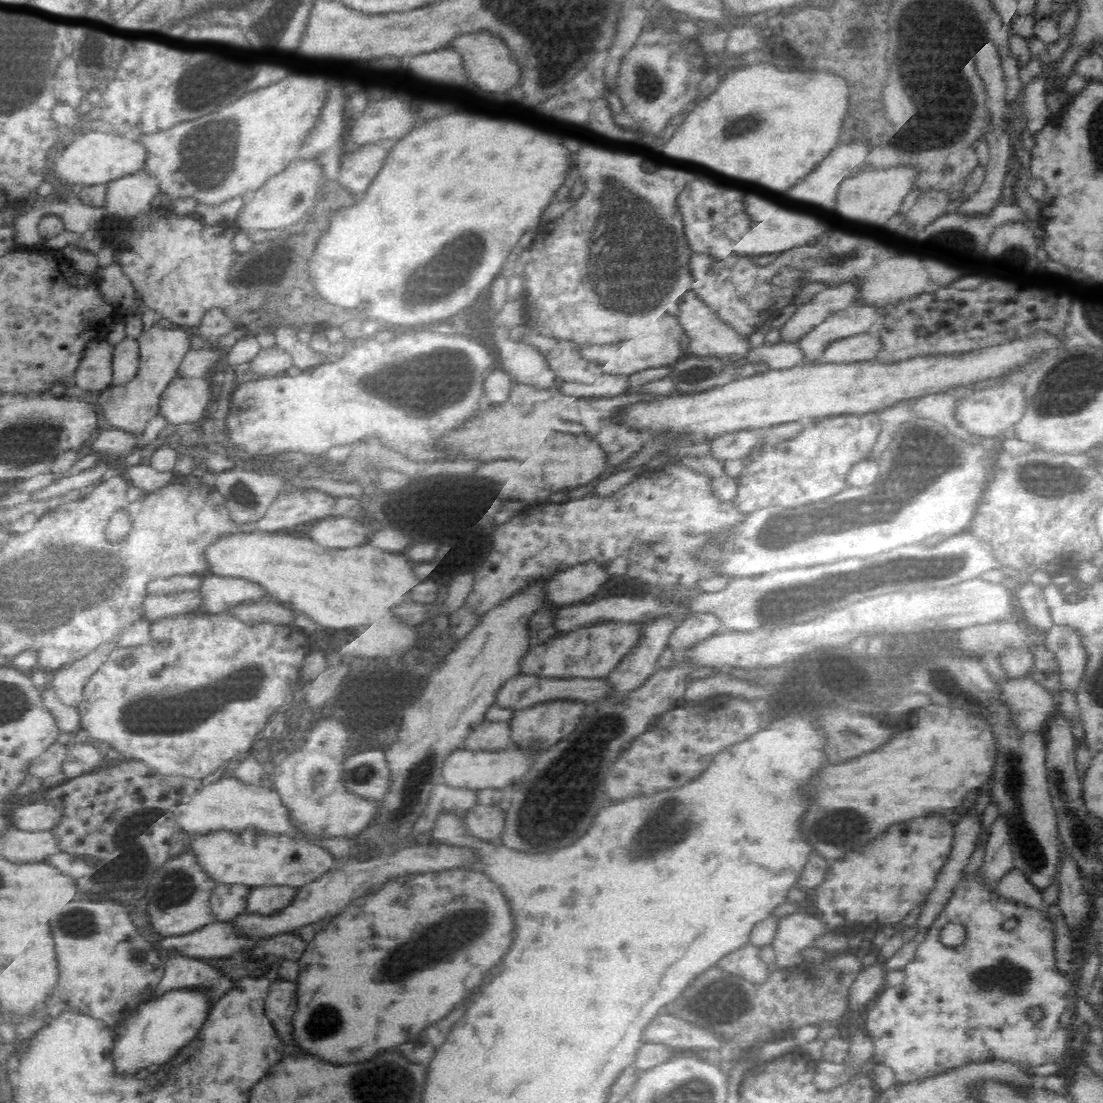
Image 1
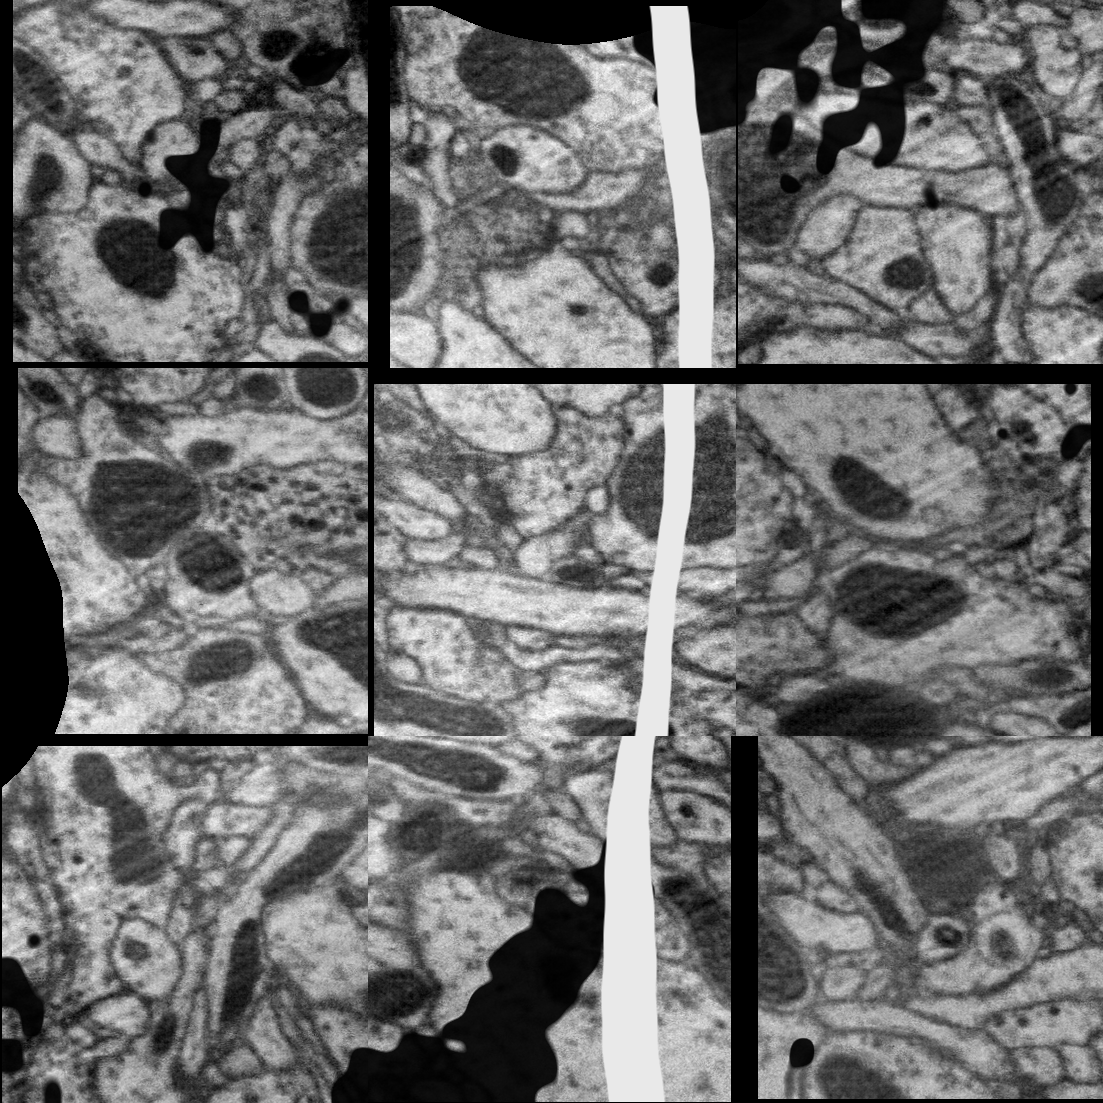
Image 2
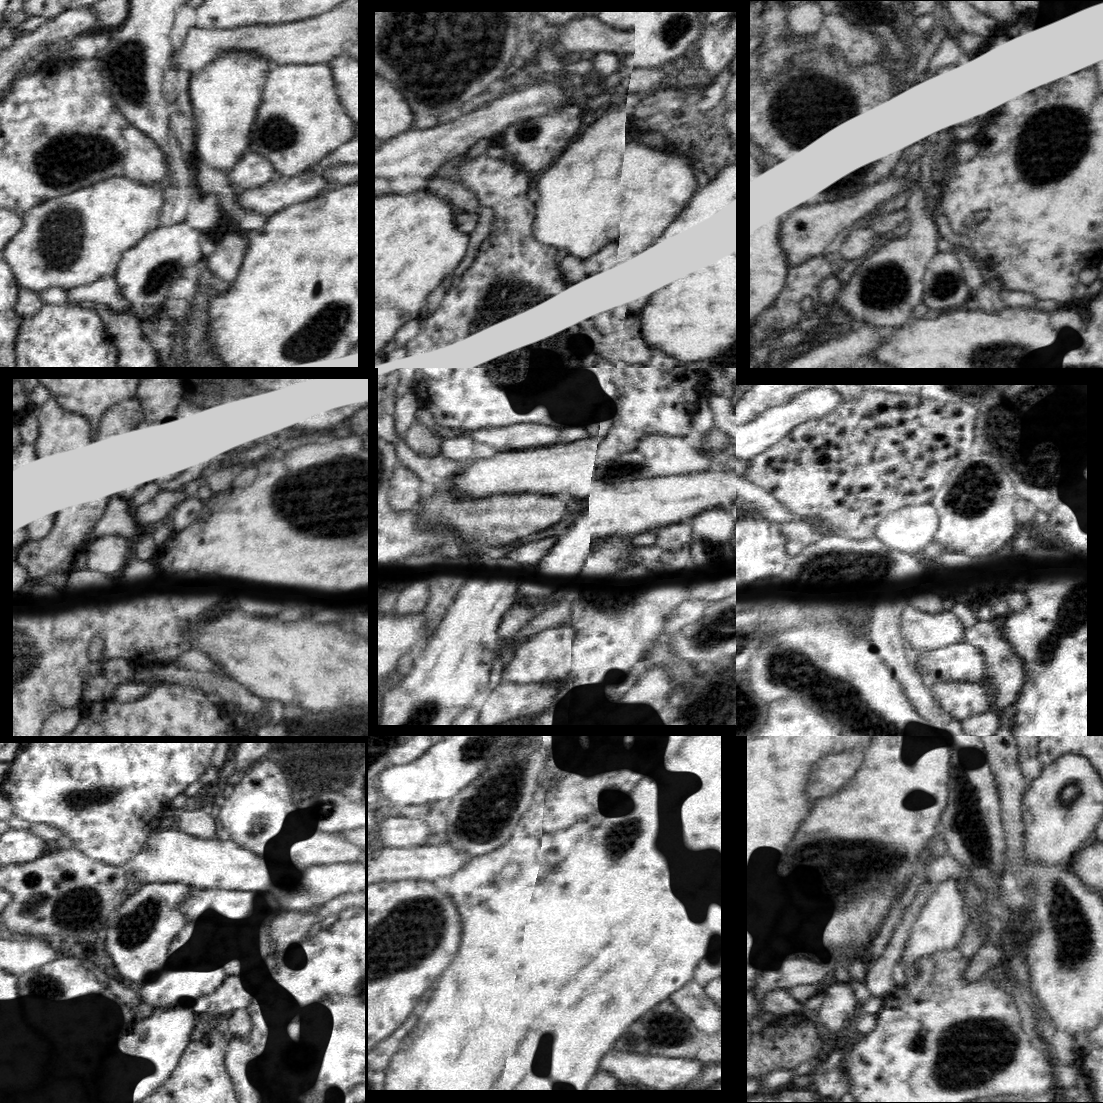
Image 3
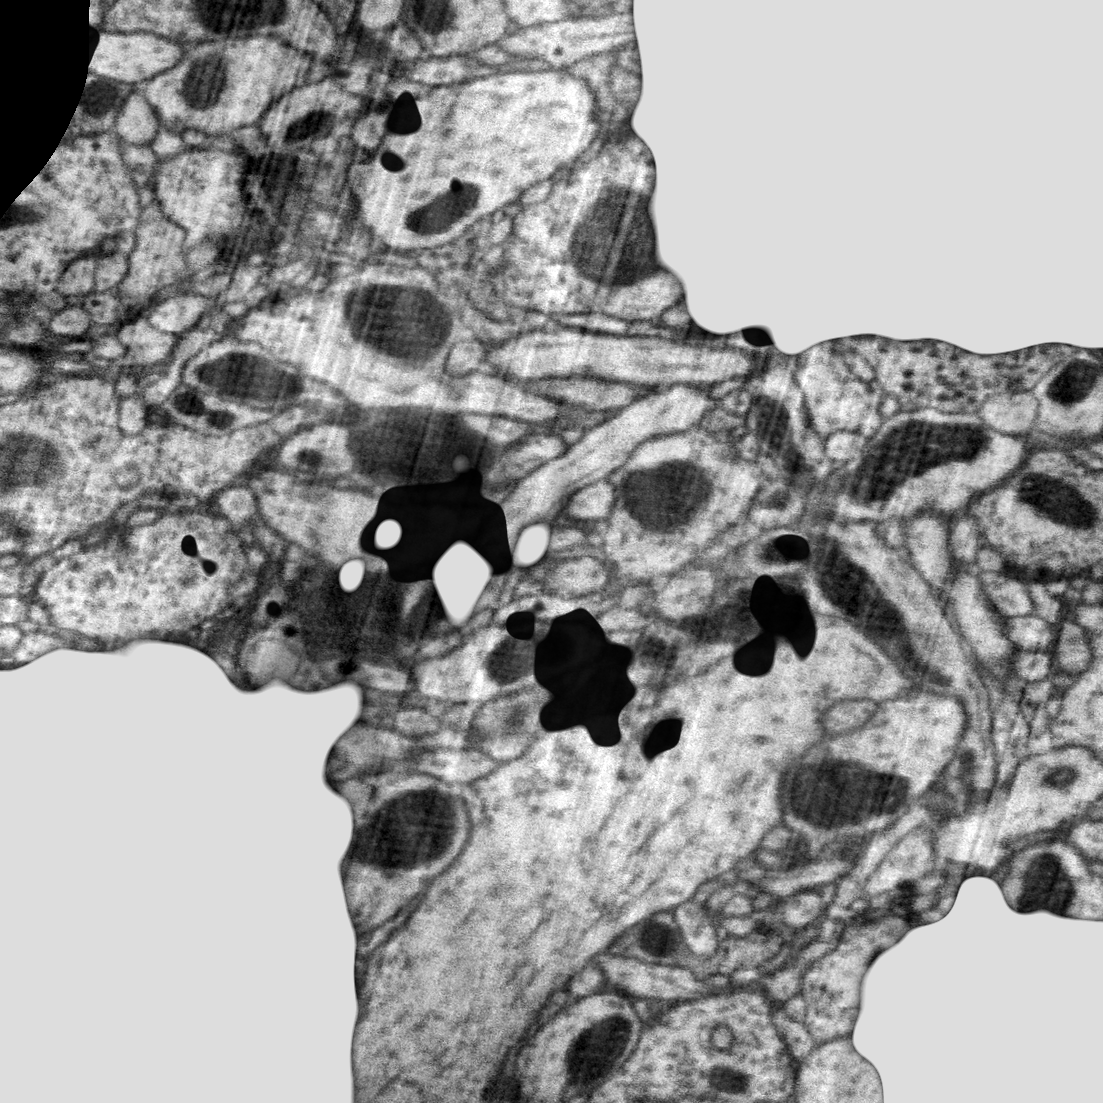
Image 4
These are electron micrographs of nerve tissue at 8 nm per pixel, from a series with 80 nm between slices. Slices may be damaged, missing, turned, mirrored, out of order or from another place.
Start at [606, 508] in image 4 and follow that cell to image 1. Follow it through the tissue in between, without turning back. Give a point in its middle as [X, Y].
[571, 586]

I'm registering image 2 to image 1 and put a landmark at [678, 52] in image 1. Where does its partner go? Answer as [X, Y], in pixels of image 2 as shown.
[634, 239]

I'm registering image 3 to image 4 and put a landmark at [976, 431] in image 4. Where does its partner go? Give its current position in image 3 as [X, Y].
[887, 551]

